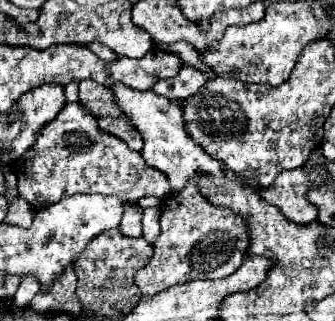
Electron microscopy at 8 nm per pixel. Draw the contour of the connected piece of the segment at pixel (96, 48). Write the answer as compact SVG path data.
M88 44L88 48L90 48L98 58L102 58L102 60L108 60L108 62L116 60L116 52L112 52L110 48L106 48L106 46L102 46L102 44Z

